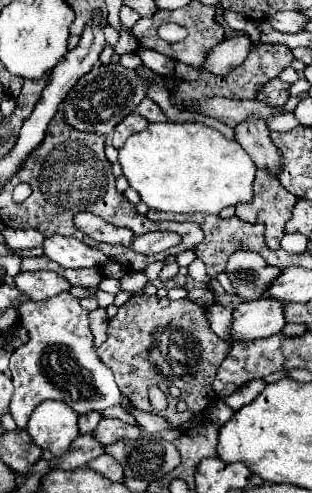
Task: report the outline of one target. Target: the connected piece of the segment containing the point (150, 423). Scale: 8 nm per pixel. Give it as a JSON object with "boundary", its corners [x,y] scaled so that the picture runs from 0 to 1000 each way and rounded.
{"boundary":[[[417,826],[423,830],[423,842],[429,842],[429,850],[442,854],[442,862],[455,862],[474,878],[513,878],[513,874],[538,874],[538,862],[526,858],[532,850],[519,850],[513,842],[500,842],[500,838],[462,838],[462,834],[449,834],[449,830],[436,830],[436,826]]]}

